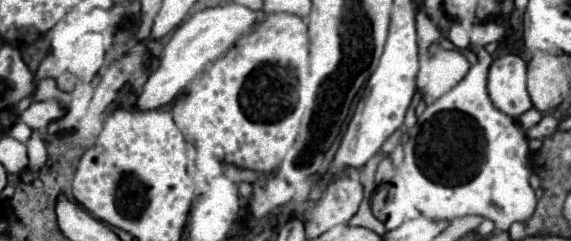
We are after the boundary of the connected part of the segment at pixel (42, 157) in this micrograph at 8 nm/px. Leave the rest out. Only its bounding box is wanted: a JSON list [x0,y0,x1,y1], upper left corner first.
[26,130,46,170]

